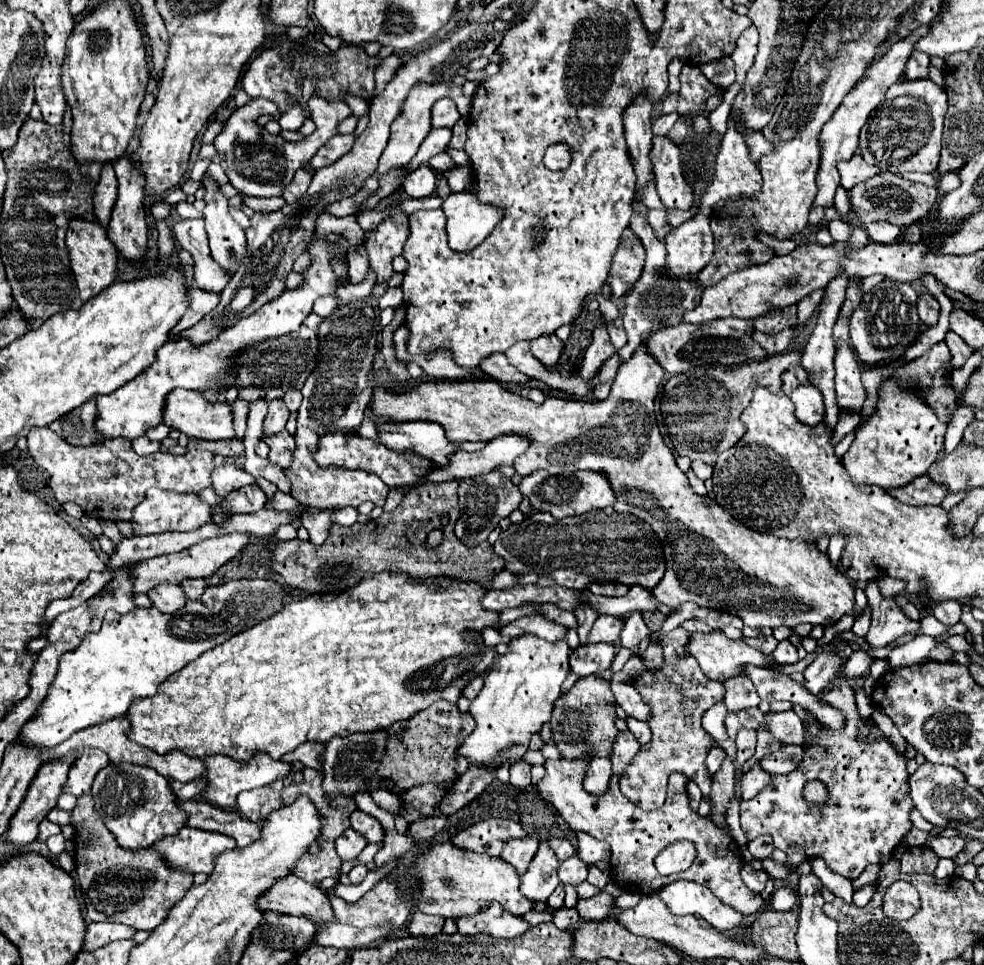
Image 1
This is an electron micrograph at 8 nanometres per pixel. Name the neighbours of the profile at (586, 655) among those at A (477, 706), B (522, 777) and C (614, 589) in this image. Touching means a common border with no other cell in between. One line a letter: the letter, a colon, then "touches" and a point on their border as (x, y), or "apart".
A: touches (568, 659)
B: apart
C: apart

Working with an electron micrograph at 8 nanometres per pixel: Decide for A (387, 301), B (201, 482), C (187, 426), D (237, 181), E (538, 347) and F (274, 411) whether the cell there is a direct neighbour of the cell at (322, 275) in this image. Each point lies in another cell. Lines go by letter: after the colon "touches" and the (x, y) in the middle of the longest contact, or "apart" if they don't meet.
A: apart
B: touches (118, 437)
C: touches (169, 392)
D: apart
E: apart
F: apart

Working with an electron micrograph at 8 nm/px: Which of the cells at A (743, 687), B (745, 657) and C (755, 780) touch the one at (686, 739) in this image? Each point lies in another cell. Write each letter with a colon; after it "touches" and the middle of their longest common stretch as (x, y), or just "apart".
A: touches (724, 691)
B: touches (702, 669)
C: apart

